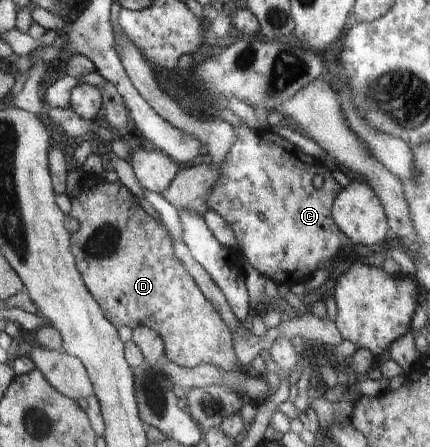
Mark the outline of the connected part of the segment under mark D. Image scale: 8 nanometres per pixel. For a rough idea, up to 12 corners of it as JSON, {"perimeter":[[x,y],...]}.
{"perimeter":[[86,175],[75,263],[116,328],[167,360],[240,371],[231,330],[167,228]]}

